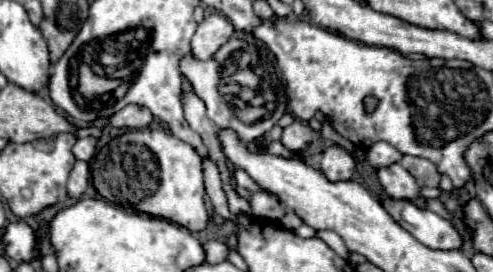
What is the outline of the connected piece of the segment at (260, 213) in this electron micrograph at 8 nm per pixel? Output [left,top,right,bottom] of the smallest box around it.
[250,192,286,224]

